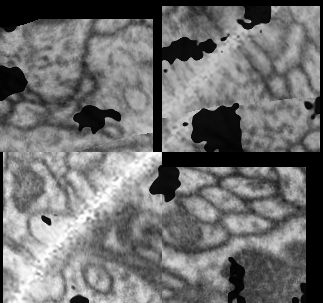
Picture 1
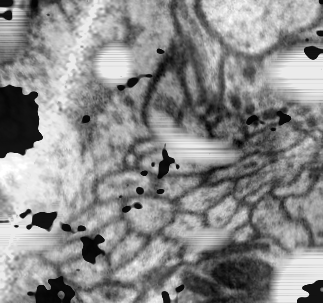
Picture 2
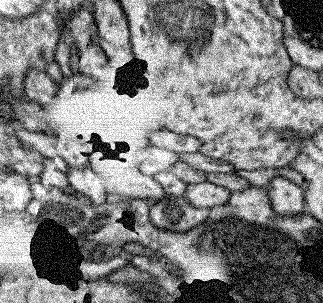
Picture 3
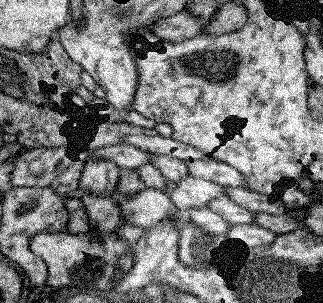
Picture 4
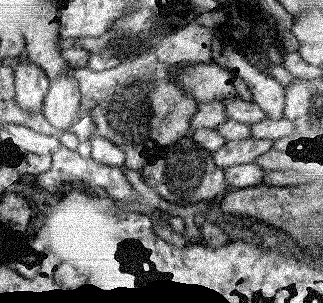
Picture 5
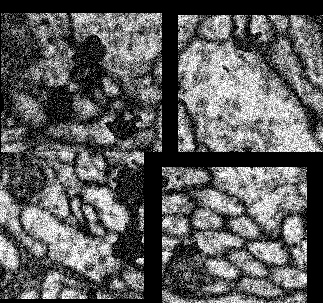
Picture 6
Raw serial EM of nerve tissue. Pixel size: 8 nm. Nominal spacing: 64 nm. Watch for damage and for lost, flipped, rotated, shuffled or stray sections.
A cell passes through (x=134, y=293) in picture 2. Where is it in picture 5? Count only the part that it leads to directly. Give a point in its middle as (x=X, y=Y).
(x=183, y=173)

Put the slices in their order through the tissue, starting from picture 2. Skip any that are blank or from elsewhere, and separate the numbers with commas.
2, 3, 4, 1, 6, 5

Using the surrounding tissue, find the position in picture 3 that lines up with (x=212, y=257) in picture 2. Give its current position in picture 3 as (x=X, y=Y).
(x=81, y=202)

